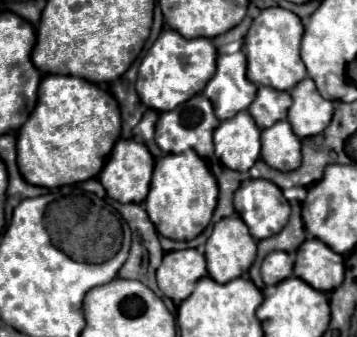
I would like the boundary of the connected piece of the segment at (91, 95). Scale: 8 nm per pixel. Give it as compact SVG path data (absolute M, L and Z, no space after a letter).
M45 75L37 107L19 129L19 173L27 183L49 189L93 179L101 173L119 133L121 113L113 95L79 77Z

